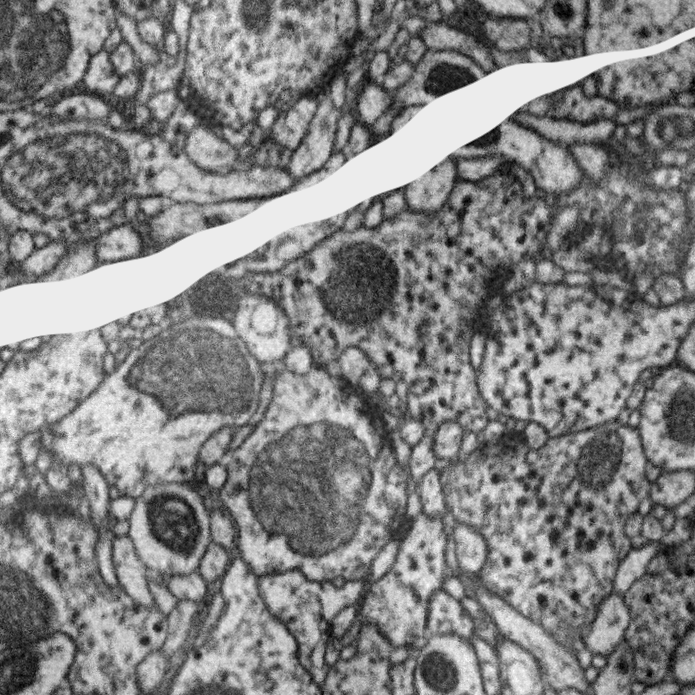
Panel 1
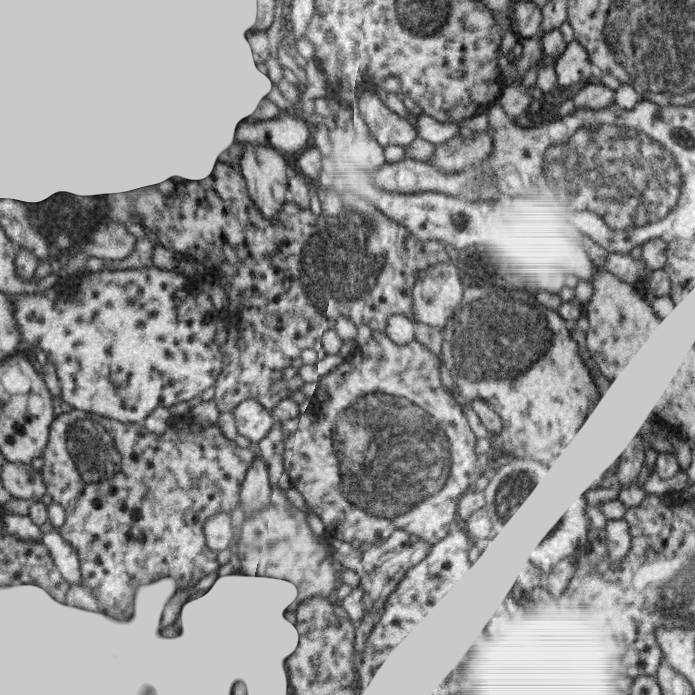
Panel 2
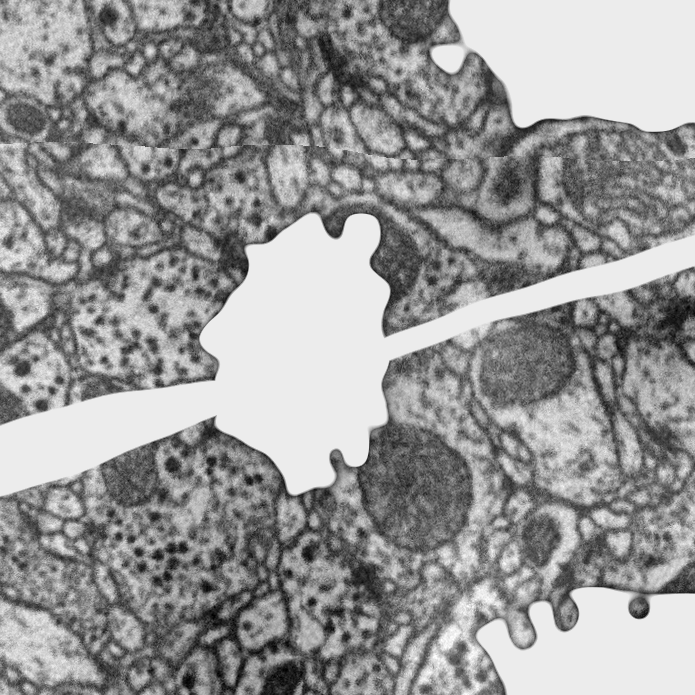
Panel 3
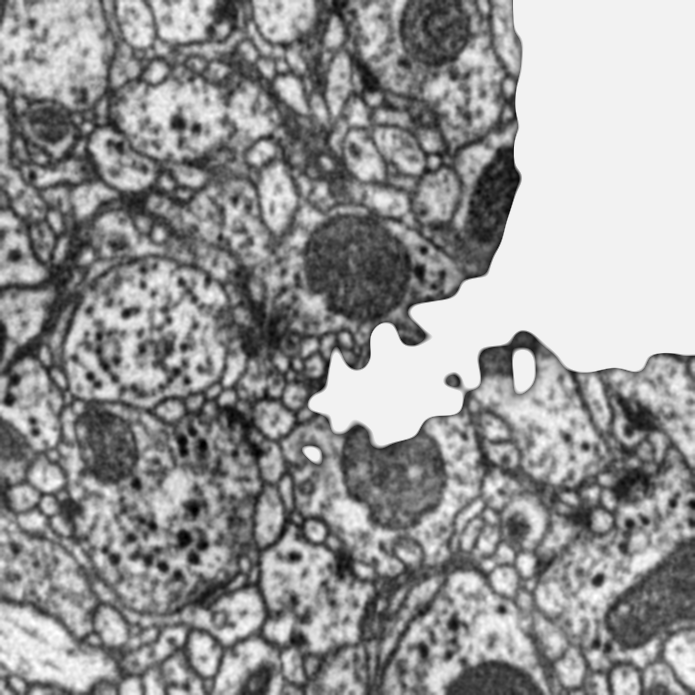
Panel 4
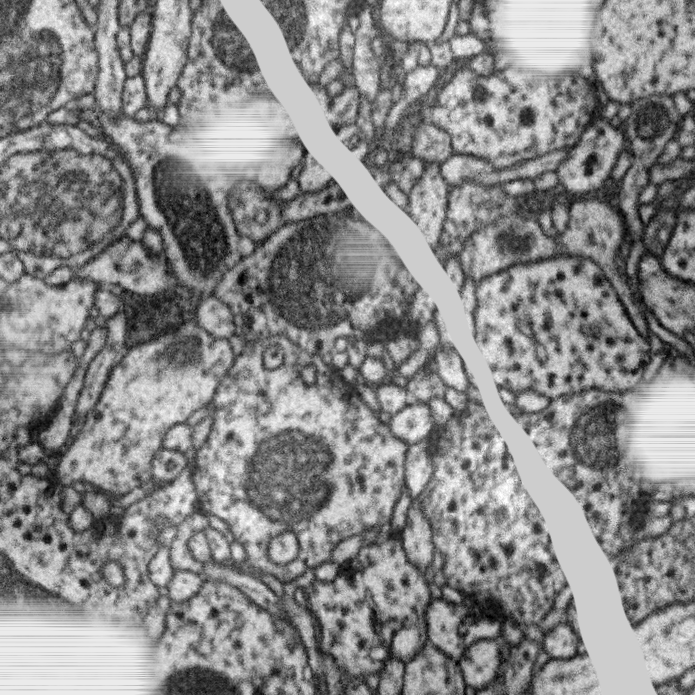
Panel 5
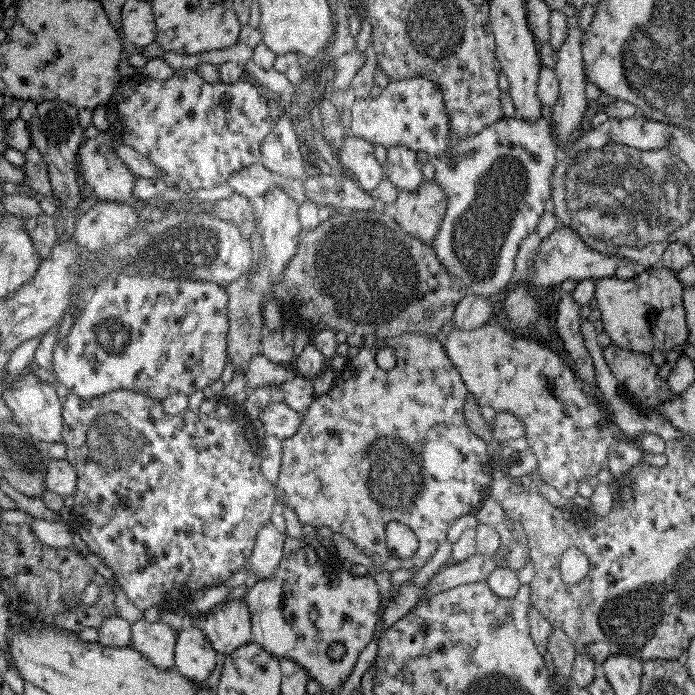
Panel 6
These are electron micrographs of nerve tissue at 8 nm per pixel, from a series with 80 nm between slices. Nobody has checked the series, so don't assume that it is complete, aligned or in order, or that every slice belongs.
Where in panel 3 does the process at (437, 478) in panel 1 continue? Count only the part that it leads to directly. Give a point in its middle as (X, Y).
(290, 515)

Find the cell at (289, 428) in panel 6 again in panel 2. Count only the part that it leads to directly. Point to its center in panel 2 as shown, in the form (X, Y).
(252, 421)

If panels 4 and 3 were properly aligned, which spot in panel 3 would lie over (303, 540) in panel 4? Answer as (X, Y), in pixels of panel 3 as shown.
(324, 554)

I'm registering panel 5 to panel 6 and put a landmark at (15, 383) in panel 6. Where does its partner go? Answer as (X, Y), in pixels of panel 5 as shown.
(692, 376)

